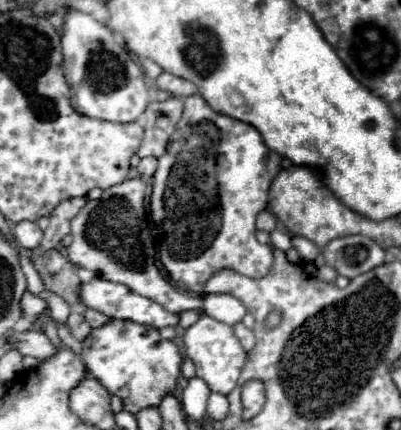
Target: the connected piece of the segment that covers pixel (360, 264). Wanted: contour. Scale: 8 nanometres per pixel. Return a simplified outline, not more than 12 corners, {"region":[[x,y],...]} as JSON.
{"region":[[365,235],[333,239],[325,263],[353,279],[385,263],[385,249]]}

